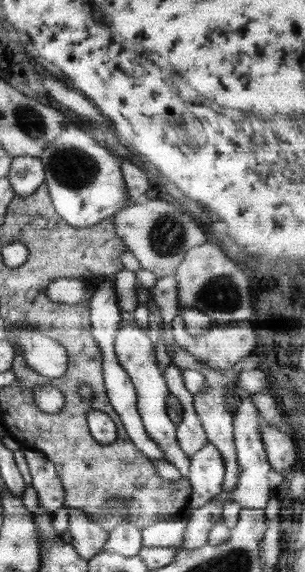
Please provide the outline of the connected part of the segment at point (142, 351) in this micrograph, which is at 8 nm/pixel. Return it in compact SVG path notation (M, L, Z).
M122 320L117 330L114 350L117 354L117 362L127 370L127 374L129 374L136 388L138 412L148 435L165 453L167 464L175 470L176 476L189 479L190 457L179 447L176 438L176 427L167 413L166 403L169 391L164 374L157 368L155 349L153 349L149 336L136 323Z

